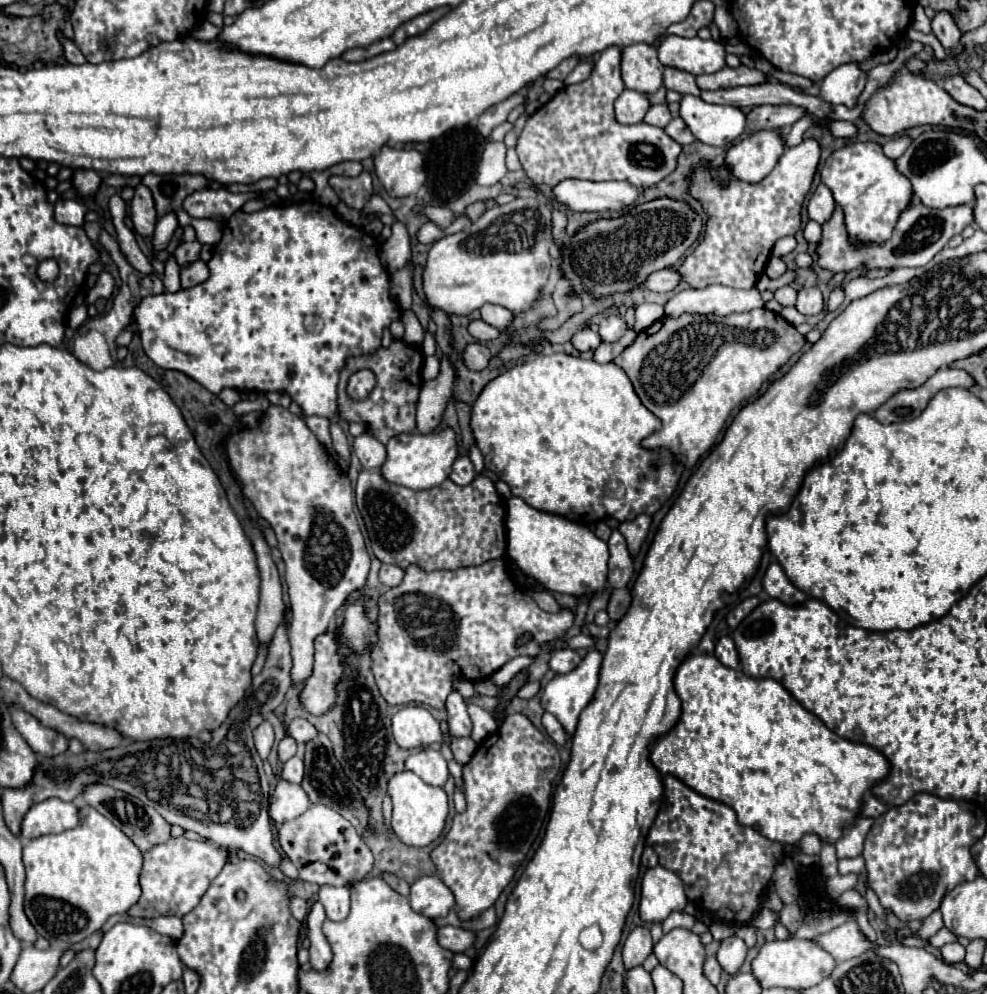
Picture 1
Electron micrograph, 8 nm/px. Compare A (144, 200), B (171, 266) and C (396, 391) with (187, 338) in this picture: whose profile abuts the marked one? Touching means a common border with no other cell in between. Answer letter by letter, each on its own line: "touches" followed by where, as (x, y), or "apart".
A: apart
B: touches (174, 292)
C: touches (344, 367)

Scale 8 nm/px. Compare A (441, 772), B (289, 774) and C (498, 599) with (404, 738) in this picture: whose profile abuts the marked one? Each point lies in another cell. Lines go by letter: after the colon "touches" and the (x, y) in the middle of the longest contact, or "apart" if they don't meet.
A: touches (423, 746)
B: apart
C: touches (413, 703)

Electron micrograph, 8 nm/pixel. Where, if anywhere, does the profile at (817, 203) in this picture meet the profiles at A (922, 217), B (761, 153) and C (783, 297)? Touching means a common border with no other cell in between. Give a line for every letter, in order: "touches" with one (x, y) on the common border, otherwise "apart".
A: touches (830, 216)
B: apart
C: apart

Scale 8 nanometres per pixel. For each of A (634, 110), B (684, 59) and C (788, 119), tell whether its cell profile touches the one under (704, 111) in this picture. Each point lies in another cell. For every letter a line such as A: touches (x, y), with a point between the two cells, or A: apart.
A: apart
B: apart
C: touches (746, 120)

